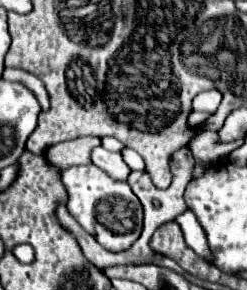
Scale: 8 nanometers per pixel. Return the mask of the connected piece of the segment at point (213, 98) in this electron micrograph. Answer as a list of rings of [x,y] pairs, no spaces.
[[[207,90],[207,92],[201,92],[201,94],[195,96],[195,100],[193,100],[193,110],[213,114],[213,112],[217,110],[219,102],[221,102],[221,92],[217,92],[217,90]]]

